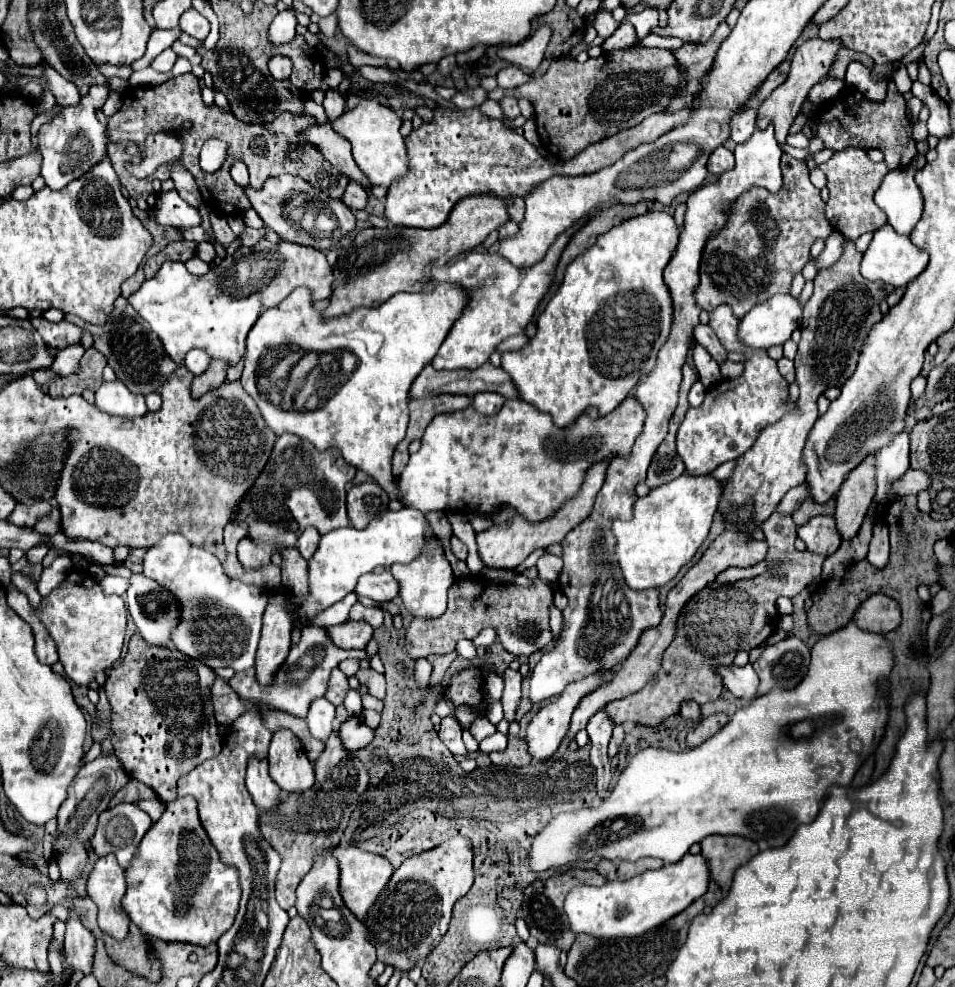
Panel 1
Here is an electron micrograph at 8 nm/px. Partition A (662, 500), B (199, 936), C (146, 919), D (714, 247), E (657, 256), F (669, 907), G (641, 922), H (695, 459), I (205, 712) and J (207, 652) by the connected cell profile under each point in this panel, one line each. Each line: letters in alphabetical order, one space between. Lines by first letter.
A
B C
D
E
F G
H
I
J

